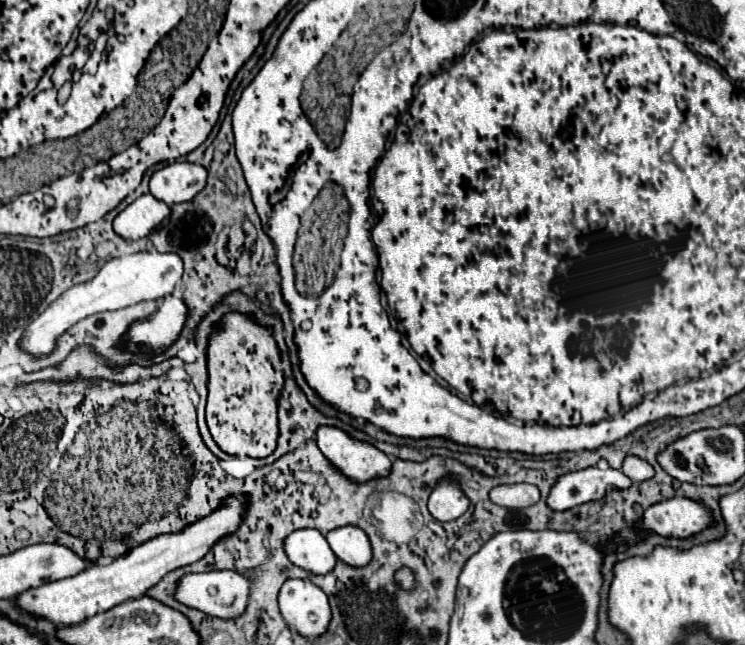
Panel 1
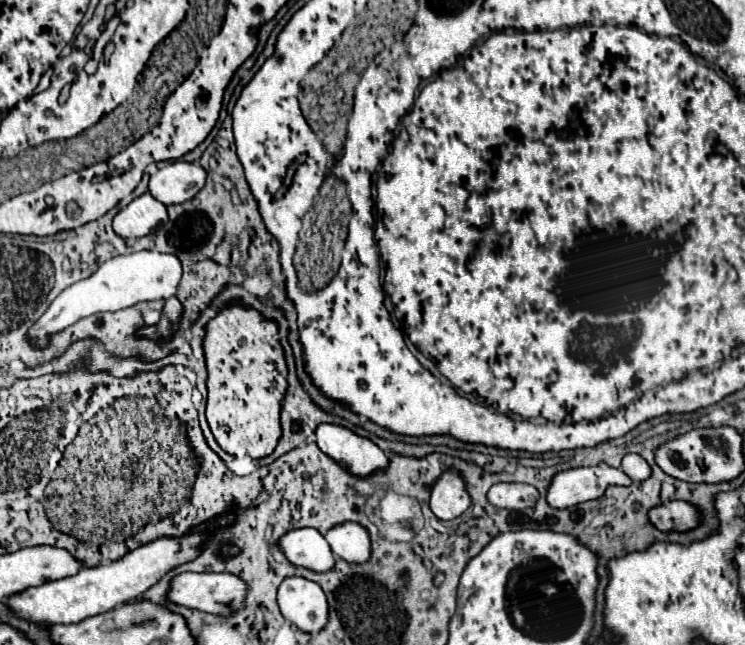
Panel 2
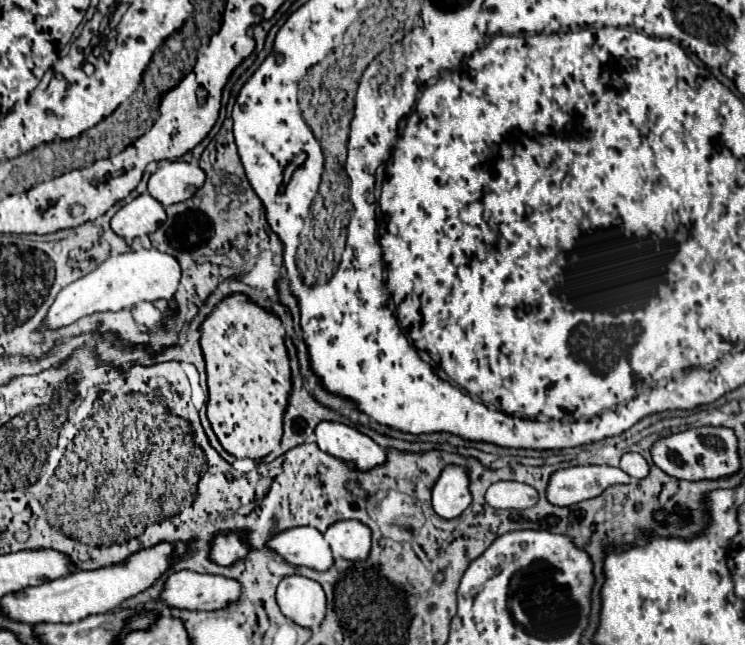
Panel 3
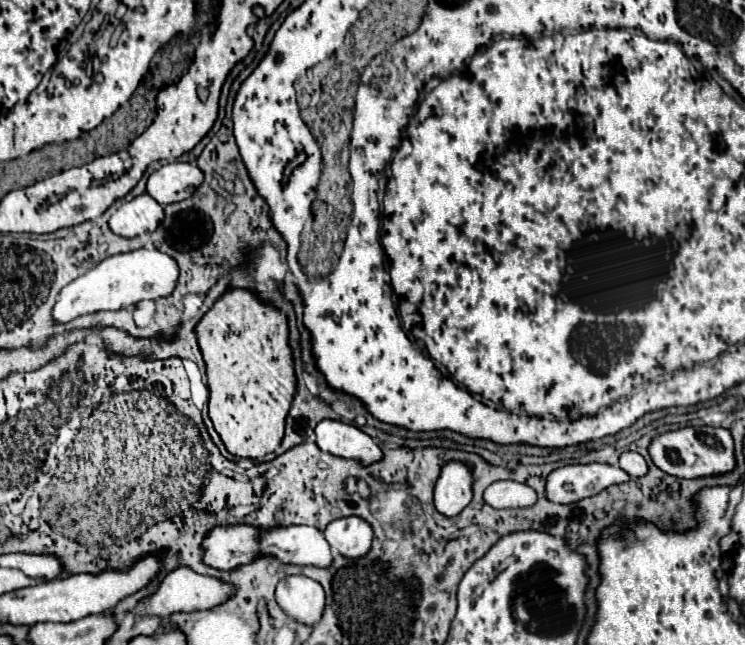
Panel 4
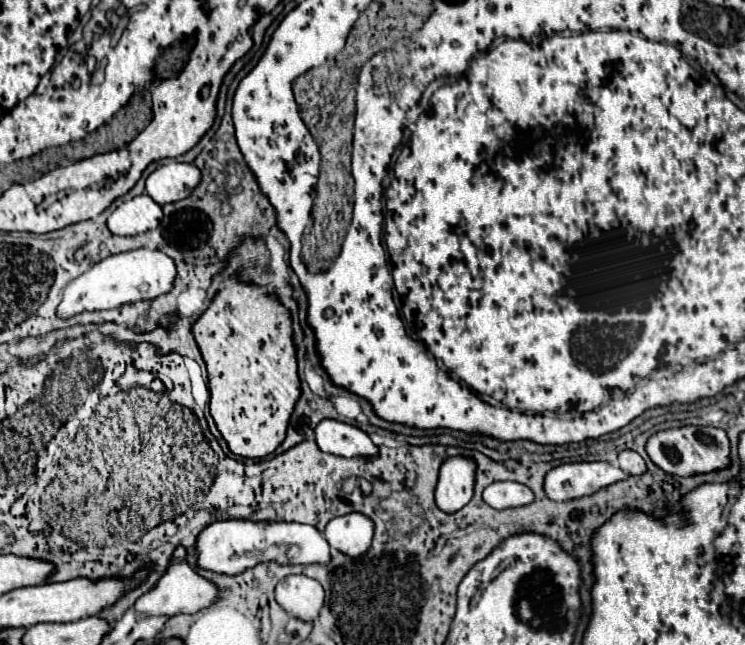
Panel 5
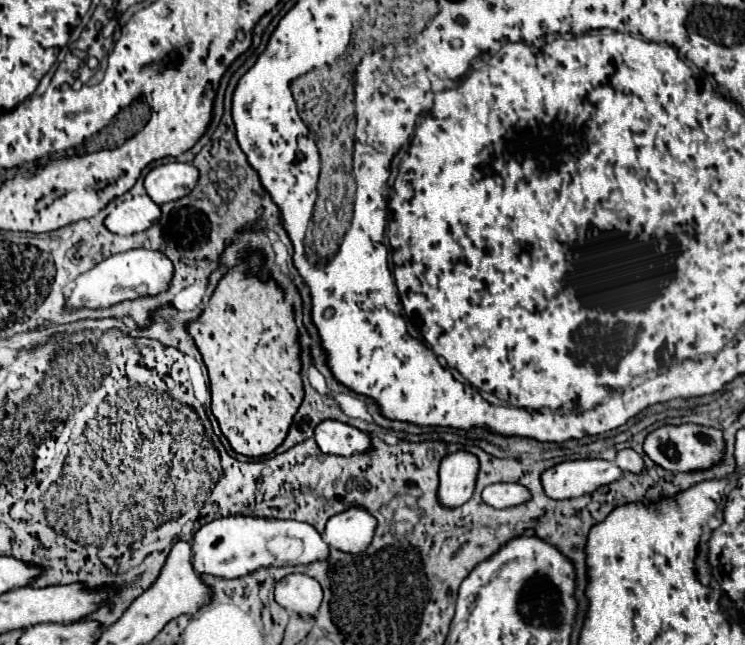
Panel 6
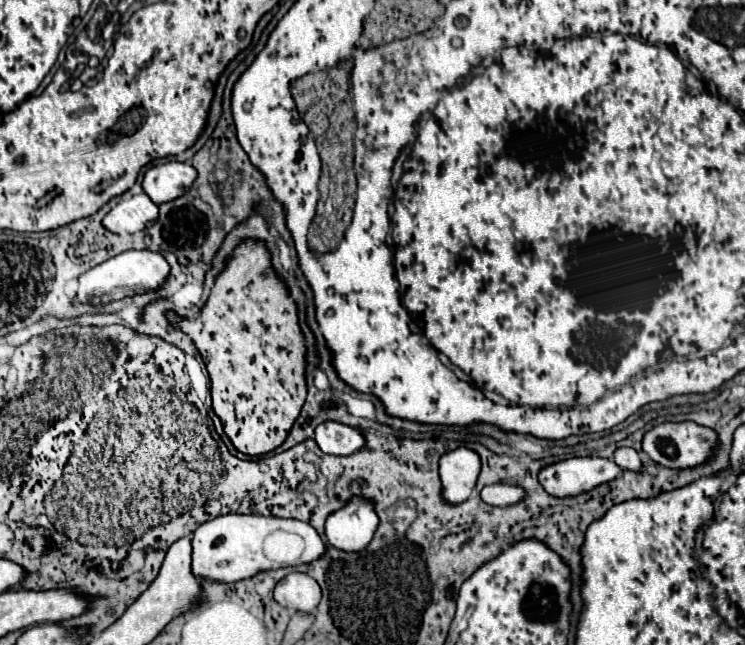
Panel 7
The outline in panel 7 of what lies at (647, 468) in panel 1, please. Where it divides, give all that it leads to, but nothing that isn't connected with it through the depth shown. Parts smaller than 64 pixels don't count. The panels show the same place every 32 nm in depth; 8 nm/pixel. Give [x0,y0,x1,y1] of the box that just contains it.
[614,448,642,472]

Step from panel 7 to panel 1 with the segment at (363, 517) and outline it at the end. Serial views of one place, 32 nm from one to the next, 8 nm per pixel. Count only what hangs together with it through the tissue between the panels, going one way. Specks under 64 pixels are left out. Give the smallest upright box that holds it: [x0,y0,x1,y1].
[326,526,372,568]

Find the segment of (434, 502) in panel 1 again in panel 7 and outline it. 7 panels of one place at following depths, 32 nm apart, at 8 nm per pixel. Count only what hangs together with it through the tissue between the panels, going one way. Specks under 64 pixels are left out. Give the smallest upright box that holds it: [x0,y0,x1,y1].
[440,448,480,504]

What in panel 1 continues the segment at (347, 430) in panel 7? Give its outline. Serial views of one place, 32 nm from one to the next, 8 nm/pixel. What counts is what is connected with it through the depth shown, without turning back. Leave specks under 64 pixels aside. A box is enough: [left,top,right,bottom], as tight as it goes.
[316,426,392,484]

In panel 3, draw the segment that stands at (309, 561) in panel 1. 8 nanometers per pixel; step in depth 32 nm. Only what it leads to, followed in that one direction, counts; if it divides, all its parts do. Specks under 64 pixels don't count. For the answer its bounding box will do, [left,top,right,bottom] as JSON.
[268,526,334,570]

